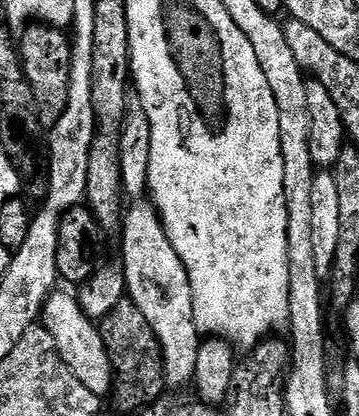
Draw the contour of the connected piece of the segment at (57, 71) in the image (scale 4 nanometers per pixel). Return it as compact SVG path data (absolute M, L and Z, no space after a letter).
M42 22L32 23L30 26L27 26L27 29L23 32L23 37L19 36L17 40L17 51L19 54L19 60L23 64L23 73L25 78L29 82L29 86L33 90L33 98L35 99L35 106L37 109L37 120L40 125L44 124L44 129L49 130L53 127L54 124L59 120L59 115L63 113L63 107L67 105L67 87L69 86L69 74L71 73L71 42L68 36L68 33L65 31L62 32L62 27L52 26L50 24L44 24Z

